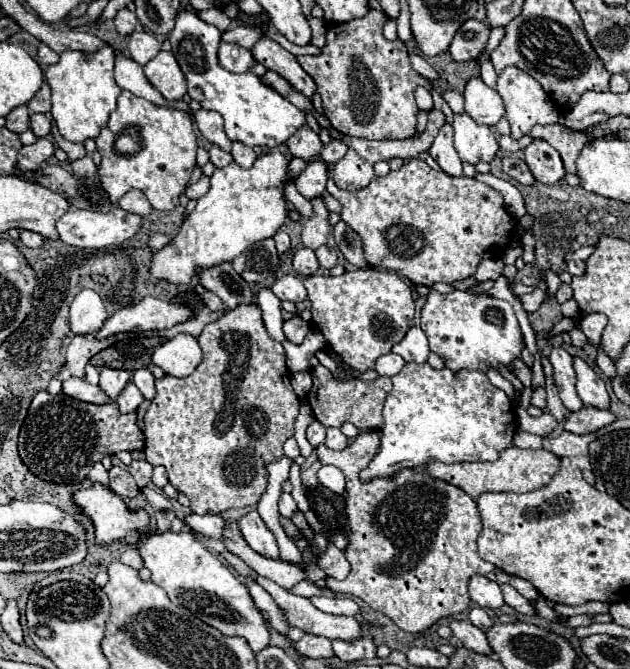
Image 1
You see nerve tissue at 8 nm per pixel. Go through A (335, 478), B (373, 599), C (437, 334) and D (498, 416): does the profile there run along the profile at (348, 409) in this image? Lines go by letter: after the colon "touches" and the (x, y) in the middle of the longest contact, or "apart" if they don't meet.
A: apart
B: touches (370, 430)
C: apart
D: touches (384, 402)

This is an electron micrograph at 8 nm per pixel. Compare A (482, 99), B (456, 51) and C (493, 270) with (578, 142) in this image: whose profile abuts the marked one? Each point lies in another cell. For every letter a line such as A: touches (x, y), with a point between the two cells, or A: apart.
A: apart
B: apart
C: apart

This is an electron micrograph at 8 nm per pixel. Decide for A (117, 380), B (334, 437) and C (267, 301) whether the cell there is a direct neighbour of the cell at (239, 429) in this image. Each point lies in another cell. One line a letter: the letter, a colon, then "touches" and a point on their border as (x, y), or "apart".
A: apart
B: apart
C: touches (264, 324)

